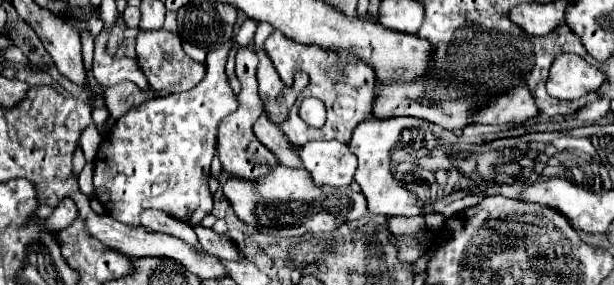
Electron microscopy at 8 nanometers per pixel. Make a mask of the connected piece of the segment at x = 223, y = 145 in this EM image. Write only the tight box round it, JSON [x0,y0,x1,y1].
[217,47,277,181]

